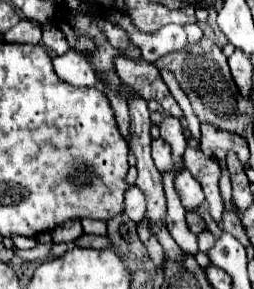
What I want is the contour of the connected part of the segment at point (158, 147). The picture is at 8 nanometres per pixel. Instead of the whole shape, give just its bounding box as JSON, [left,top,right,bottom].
[152,139,184,173]

